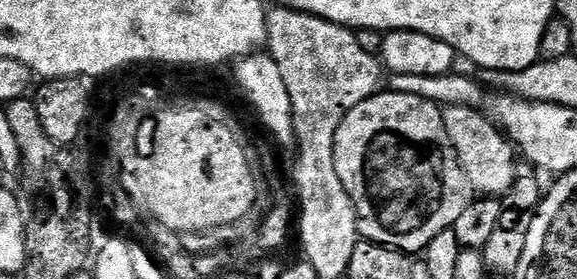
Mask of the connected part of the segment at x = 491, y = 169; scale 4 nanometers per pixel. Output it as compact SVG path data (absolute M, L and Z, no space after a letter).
M443 106L445 128L469 176L472 191L479 196L499 198L510 195L515 179L518 178L519 168L515 164L517 150L511 139L490 117L487 119L483 112L474 106Z

